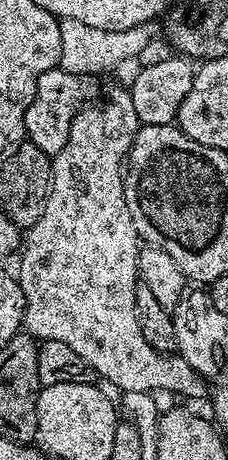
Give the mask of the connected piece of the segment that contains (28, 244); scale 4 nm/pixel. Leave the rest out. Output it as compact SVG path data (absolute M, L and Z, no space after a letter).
M125 86L114 87L107 93L106 100L103 103L93 103L91 102L83 107L77 117L71 121L68 141L64 145L64 149L60 149L60 153L53 156L52 159L50 196L44 205L44 213L40 213L40 221L36 221L36 225L28 228L24 235L24 246L20 251L22 264L19 265L18 271L16 270L16 278L18 284L22 286L22 292L26 298L25 330L39 341L43 339L64 341L64 345L68 345L68 349L73 349L76 353L80 353L80 357L84 357L84 361L94 370L95 376L99 380L107 379L112 386L118 387L119 392L125 393L129 387L147 387L151 393L179 391L180 394L187 395L190 399L205 400L208 395L206 381L188 365L188 361L184 361L184 357L180 354L166 354L152 349L152 345L148 345L148 341L144 341L144 333L140 333L140 321L138 320L138 310L136 309L136 289L140 282L138 277L140 240L138 230L134 228L132 213L128 213L128 201L124 197L124 185L122 184L124 160L130 154L130 146L134 143L134 134L138 132L140 126L135 106L132 105L132 97Z

